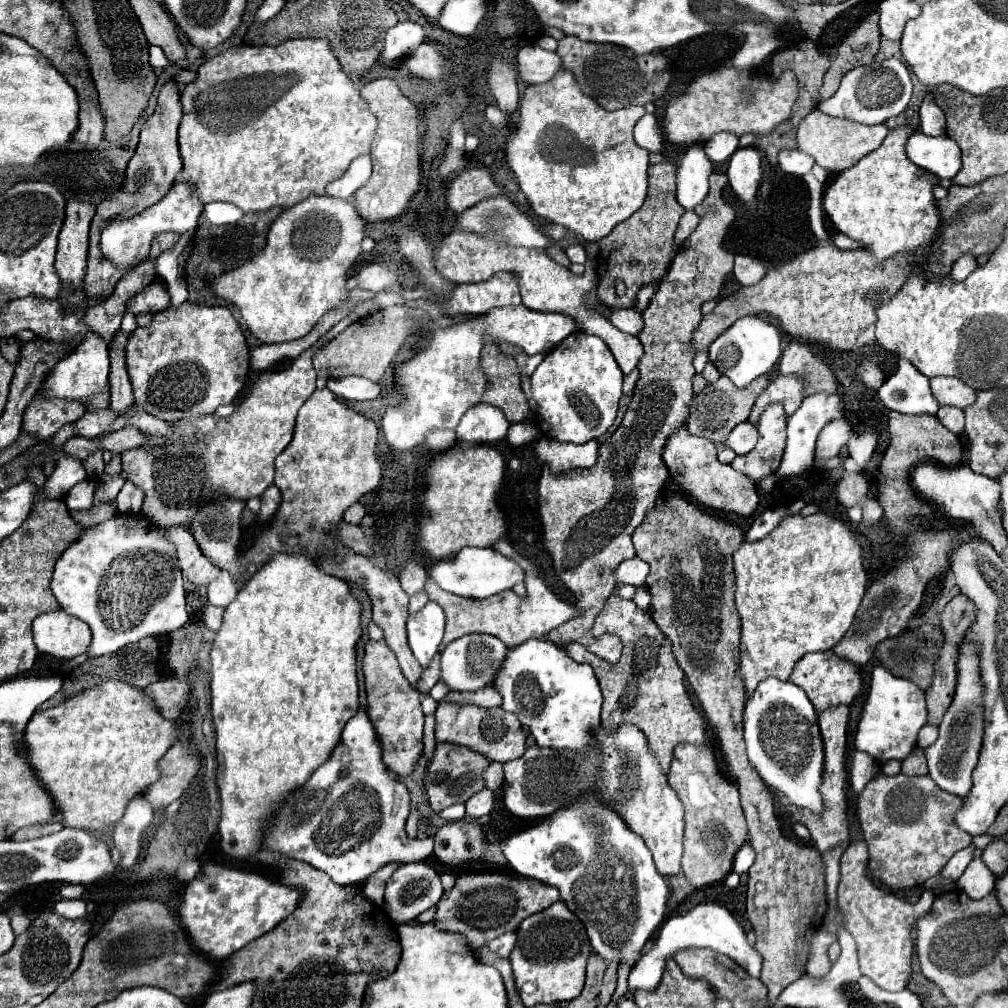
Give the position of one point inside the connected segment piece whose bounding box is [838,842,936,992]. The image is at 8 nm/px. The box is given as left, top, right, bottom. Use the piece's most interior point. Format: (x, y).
(881, 923)

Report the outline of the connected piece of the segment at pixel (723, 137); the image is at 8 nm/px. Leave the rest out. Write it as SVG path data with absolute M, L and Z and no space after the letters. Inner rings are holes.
M722 132L722 134L714 136L714 138L704 146L708 158L710 158L714 164L720 164L720 162L728 160L736 148L738 148L738 136L728 134L728 132Z

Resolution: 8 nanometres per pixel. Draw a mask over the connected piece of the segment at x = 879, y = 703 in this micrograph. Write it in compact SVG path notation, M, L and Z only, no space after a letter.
M876 666L870 680L870 692L860 712L856 730L856 748L868 752L880 762L903 760L914 749L919 730L927 724L925 693L907 679L892 676L882 666Z

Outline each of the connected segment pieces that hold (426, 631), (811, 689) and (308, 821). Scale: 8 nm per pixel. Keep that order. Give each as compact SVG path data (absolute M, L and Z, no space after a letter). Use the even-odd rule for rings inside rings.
M428 602L416 616L408 620L408 646L414 658L426 668L432 660L432 640L442 640L444 612L436 602Z
M830 650L806 654L796 664L796 668L790 676L790 682L800 686L808 694L816 712L822 712L826 708L832 708L838 704L852 704L854 698L860 694L860 688L862 688L860 670L854 668L854 664L846 664L846 660L838 660L838 656L834 656L834 652L830 652Z
M364 708L348 720L338 748L332 756L312 774L312 778L304 784L304 788L296 790L274 814L270 820L266 840L262 844L264 850L286 854L294 860L304 860L318 870L324 870L336 884L356 884L366 882L376 870L390 862L418 862L426 860L433 853L433 840L408 840L404 826L410 814L410 798L408 790L402 782L394 780L388 768L382 762L382 746L378 742L376 730L370 722L370 716ZM304 808L316 808L308 816L302 816Z

